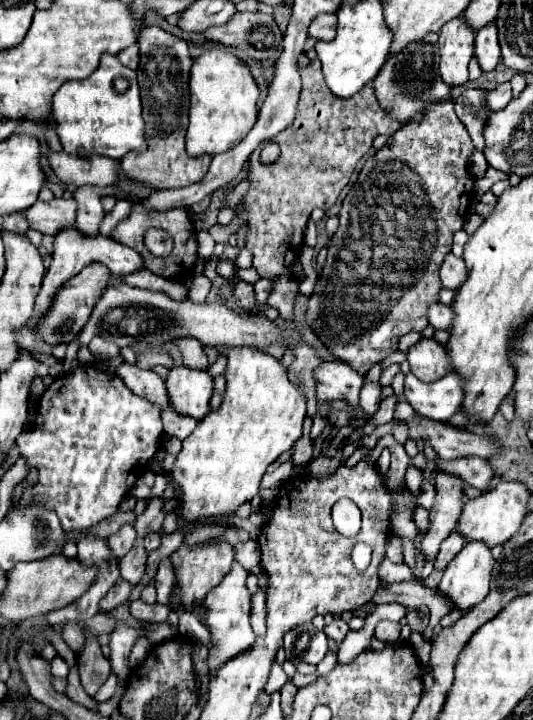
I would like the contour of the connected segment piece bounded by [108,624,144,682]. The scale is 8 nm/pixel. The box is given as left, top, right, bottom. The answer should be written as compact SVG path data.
M118 624L110 636L110 658L108 660L110 660L112 672L116 672L120 676L120 682L124 682L130 674L128 656L130 656L134 642L142 636L144 634L140 634L140 630L130 628L128 624Z

